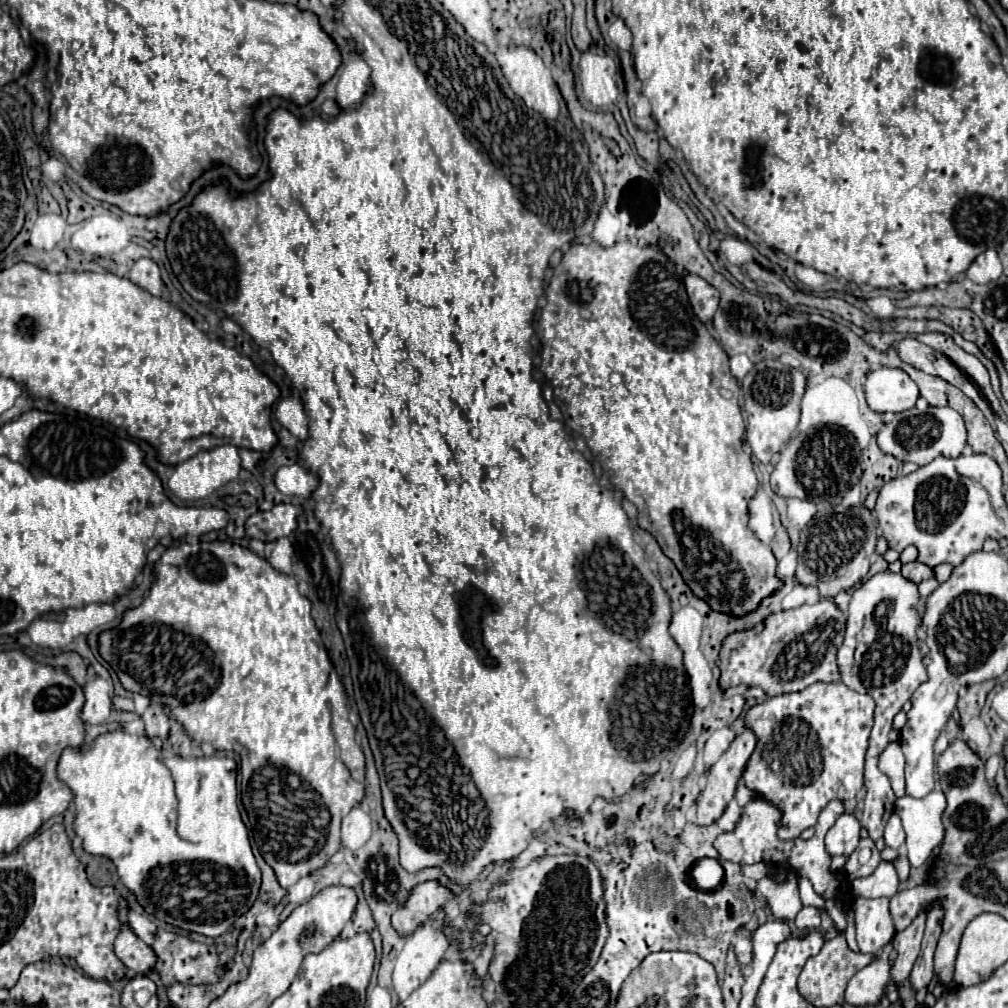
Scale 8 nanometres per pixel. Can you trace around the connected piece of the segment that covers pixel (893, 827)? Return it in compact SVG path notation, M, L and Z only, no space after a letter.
M896 813L888 819L886 831L884 831L884 841L892 849L900 849L904 845L904 829L902 829L902 821Z

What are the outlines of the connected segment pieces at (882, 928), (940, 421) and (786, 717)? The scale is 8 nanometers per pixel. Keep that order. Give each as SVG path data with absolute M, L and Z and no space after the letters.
M856 897L852 901L856 941L862 953L878 953L886 943L892 941L896 929L890 917L888 899L864 899Z
M916 407L902 411L894 421L886 423L878 433L878 445L884 453L894 455L900 461L912 461L916 465L928 465L936 457L958 457L966 447L966 427L960 413L950 407L928 407L926 413L920 413Z
M842 681L814 683L804 691L784 693L772 697L746 711L746 725L756 733L758 745L744 769L744 783L756 791L762 799L774 803L782 811L782 823L778 829L780 839L796 839L804 829L814 827L820 811L832 799L854 799L864 787L864 757L874 725L874 699L848 689Z

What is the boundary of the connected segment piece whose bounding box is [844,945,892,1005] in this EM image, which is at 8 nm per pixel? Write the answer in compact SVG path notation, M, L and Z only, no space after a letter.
M886 945L882 953L864 969L860 969L848 983L846 989L846 1003L848 1005L878 1005L880 997L884 995L886 983L890 981L890 965L888 965L888 953L892 951L892 945Z

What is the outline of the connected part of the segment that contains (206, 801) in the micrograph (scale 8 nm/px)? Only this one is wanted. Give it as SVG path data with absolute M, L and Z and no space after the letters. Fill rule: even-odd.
M120 729L98 737L94 747L82 745L80 751L64 749L56 773L58 779L74 791L74 831L78 837L82 837L84 851L90 855L108 857L116 865L124 887L136 895L146 913L156 915L168 925L206 937L218 937L226 933L230 925L254 905L262 881L260 869L256 865L248 829L236 803L236 761L228 757L198 757L180 759L180 763L184 763L184 771L180 767L180 779L176 781L178 789L174 793L172 773L164 765L160 751L156 751L152 741L148 737L130 735ZM188 887L204 887L206 895L194 895L186 901L186 895L182 893Z

